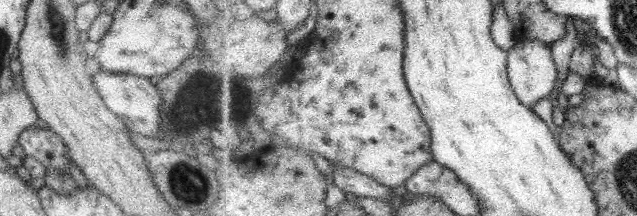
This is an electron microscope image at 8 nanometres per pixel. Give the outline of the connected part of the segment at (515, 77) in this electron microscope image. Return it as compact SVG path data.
M521 34L518 36L518 42L509 53L512 85L522 103L533 109L535 103L538 103L540 99L546 99L558 87L560 69L556 65L552 46L545 41L525 39Z

